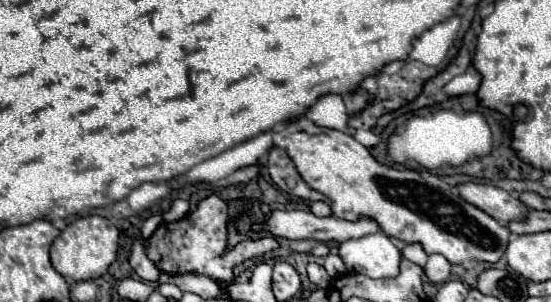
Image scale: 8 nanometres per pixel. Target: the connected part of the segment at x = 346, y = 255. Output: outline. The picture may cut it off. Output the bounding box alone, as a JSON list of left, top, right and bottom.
[339,233,403,279]

